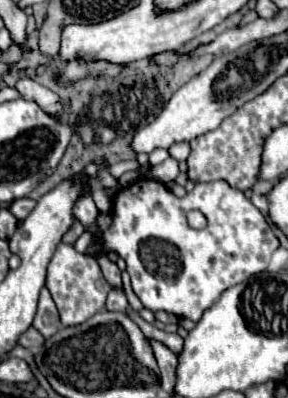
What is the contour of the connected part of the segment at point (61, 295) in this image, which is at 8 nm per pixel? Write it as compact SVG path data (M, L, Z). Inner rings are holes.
M64 242L58 244L58 248L50 260L46 288L50 290L50 294L58 306L62 326L84 324L90 316L102 312L104 304L106 304L106 296L110 292L110 286L106 284L100 268L98 268L98 262L90 256L76 252L72 244L64 244Z

